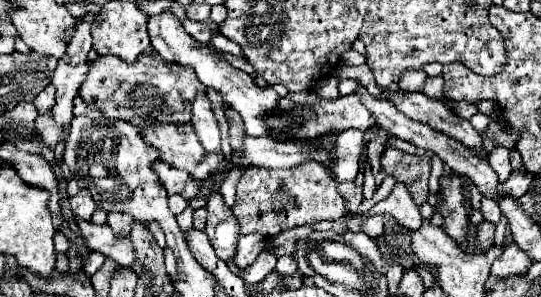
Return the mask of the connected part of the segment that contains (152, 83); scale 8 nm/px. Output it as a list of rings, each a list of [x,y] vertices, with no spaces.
[[[147,48],[137,64],[125,64],[117,56],[99,56],[87,62],[87,80],[81,84],[81,100],[97,108],[105,118],[131,122],[135,128],[151,124],[185,124],[191,120],[191,102],[205,86],[197,80],[193,68],[165,62],[155,48]]]

